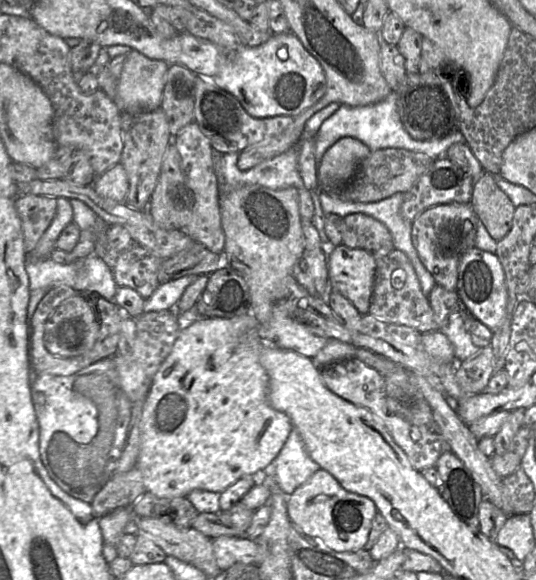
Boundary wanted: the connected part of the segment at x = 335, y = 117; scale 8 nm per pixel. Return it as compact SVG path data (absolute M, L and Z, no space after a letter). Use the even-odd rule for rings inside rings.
M392 91L385 99L375 104L352 107L332 102L314 113L305 123L302 138L315 137L317 167L325 152L343 137L356 138L371 151L400 148L412 152L421 152L432 158L446 157L445 153L452 144L466 143L464 136L459 131L444 138L433 140L419 140L411 137L401 121L397 102L397 93Z

